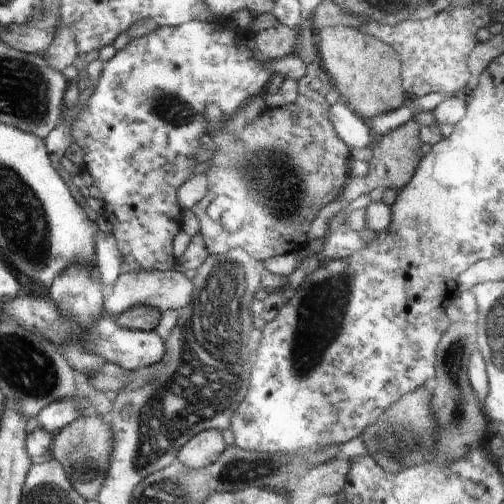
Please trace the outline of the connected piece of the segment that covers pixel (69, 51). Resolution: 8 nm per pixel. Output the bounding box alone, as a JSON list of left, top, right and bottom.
[38,27,79,73]

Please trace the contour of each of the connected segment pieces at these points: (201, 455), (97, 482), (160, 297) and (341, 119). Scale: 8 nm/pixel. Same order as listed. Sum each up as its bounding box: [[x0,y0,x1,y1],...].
[[177,430,227,469],[50,411,112,501],[103,268,193,316],[330,104,370,148]]

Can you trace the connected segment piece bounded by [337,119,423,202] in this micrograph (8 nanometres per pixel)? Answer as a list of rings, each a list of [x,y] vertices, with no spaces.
[[[409,120],[406,124],[395,128],[394,130],[388,130],[384,132],[384,136],[372,144],[372,160],[368,163],[368,170],[364,176],[356,177],[350,176],[345,180],[341,194],[337,196],[338,200],[344,199],[348,202],[358,198],[362,194],[370,193],[374,188],[394,188],[400,190],[403,186],[406,186],[410,179],[414,176],[417,164],[420,162],[423,154],[420,151],[423,142],[419,137],[420,125],[414,120]]]

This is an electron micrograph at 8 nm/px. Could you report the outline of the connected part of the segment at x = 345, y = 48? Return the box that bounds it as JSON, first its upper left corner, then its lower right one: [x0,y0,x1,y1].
[316,26,404,114]

